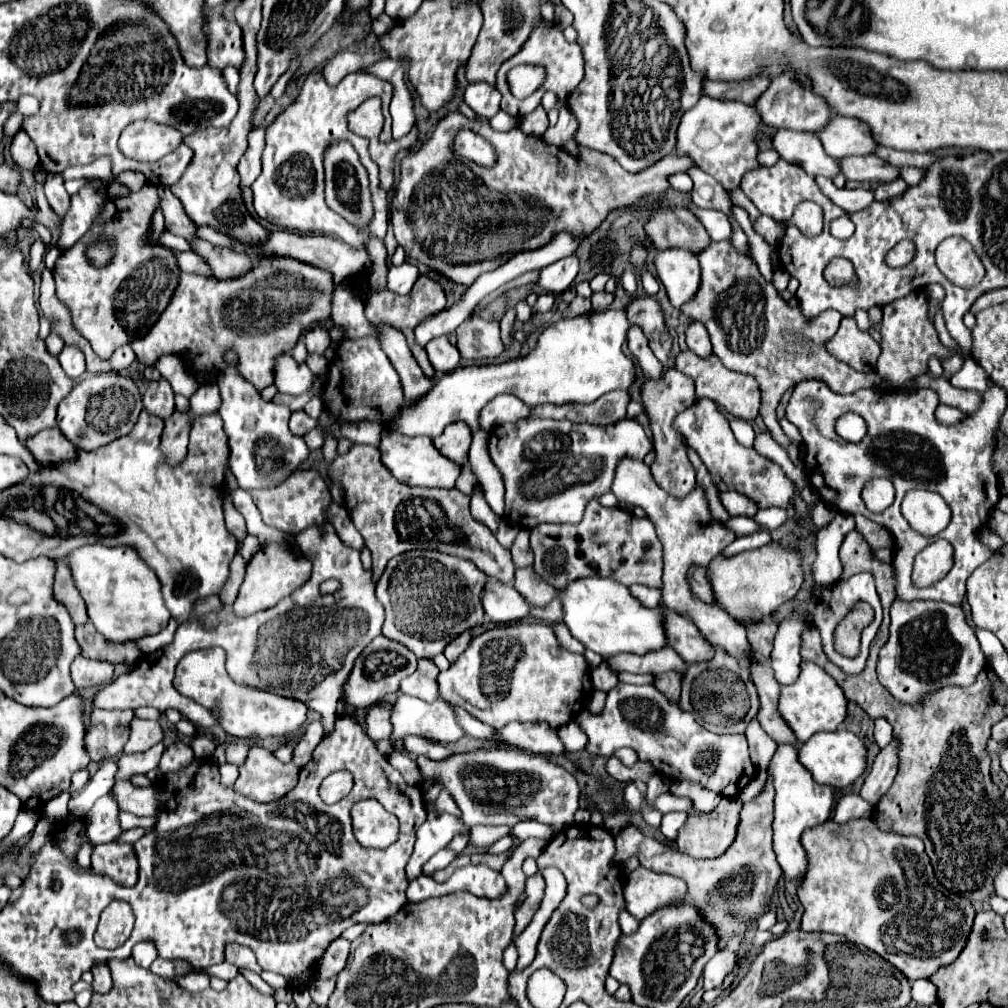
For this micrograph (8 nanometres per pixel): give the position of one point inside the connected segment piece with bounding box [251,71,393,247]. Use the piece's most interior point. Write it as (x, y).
(290, 192)

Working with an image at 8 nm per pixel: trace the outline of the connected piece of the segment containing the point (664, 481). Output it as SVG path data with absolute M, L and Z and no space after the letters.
M667 369L667 373L663 373L659 381L649 379L643 383L643 403L645 403L647 415L651 419L655 451L657 451L657 459L651 465L653 477L661 485L661 489L665 489L667 493L671 493L675 497L685 497L695 487L695 469L687 459L685 437L683 437L683 433L679 433L673 427L673 421L683 409L687 409L695 403L695 385L687 375L679 373L677 369Z

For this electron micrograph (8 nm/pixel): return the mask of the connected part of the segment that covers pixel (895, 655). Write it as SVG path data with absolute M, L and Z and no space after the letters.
M895 599L890 619L889 641L879 653L877 677L895 699L915 703L915 699L921 699L925 693L947 685L965 687L973 683L977 673L983 669L979 641L959 605Z

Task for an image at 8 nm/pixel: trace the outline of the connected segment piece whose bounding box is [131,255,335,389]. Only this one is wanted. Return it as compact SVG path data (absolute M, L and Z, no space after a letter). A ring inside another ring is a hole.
M259 255L259 257L255 257L253 267L251 267L247 273L243 273L243 275L239 275L239 277L235 277L235 279L219 279L219 277L215 277L215 275L195 275L195 273L183 273L183 271L181 271L181 275L179 275L179 285L177 285L177 289L175 289L175 293L173 293L173 297L171 297L171 305L167 305L167 309L163 311L163 315L159 317L159 321L155 321L155 325L153 325L141 339L135 339L135 341L131 343L131 349L135 351L137 359L139 359L145 367L155 365L155 361L157 361L159 357L163 357L163 355L179 355L181 359L189 361L189 373L191 373L191 369L193 369L195 373L191 373L191 375L193 375L197 381L201 379L203 385L207 385L207 379L209 379L209 381L215 381L215 377L225 369L223 353L225 353L225 351L233 351L233 353L237 355L237 371L239 371L239 375L241 375L243 379L247 379L249 383L253 383L257 389L265 389L265 387L273 385L273 381L275 381L275 379L273 379L275 357L279 357L279 353L291 353L291 349L295 347L295 343L299 341L299 337L301 337L307 329L313 329L315 325L327 323L327 321L331 319L333 291L335 291L335 281L333 281L331 273L327 273L327 271L323 271L323 269L315 269L313 265L303 265L303 261L295 261L293 257Z

